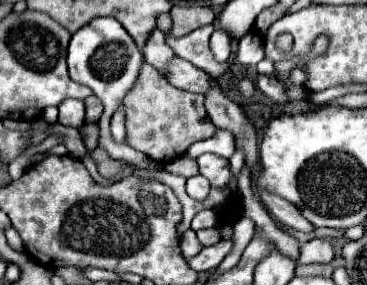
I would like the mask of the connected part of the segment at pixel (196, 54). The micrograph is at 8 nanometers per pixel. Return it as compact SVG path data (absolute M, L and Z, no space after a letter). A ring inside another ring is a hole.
M206 25L206 27L194 29L192 33L188 33L186 37L180 37L180 39L170 37L170 31L166 31L166 41L178 57L190 61L194 67L198 67L198 69L206 71L210 77L218 79L228 71L230 62L218 63L214 59L210 45L208 45L212 31L214 31L214 25Z

